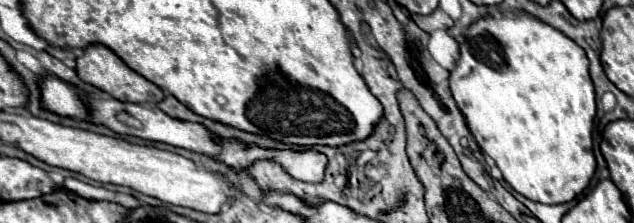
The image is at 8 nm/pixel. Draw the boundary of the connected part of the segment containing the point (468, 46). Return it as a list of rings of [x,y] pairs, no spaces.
[[[490,16],[480,18],[478,22],[474,22],[464,32],[462,38],[464,38],[464,42],[460,46],[460,60],[456,62],[456,68],[450,72],[450,90],[462,114],[472,115],[472,118],[466,118],[466,124],[472,130],[472,136],[476,140],[476,144],[480,146],[480,150],[484,154],[488,154],[490,158],[494,158],[504,180],[518,194],[526,196],[528,200],[542,202],[542,204],[572,202],[578,194],[584,192],[584,188],[590,184],[590,178],[596,170],[596,158],[592,152],[592,126],[594,126],[594,116],[596,116],[596,92],[594,92],[594,84],[590,80],[590,74],[588,74],[588,58],[586,58],[584,50],[576,42],[566,38],[562,32],[558,32],[556,28],[536,20],[532,16],[524,16],[524,18],[490,18]]]

